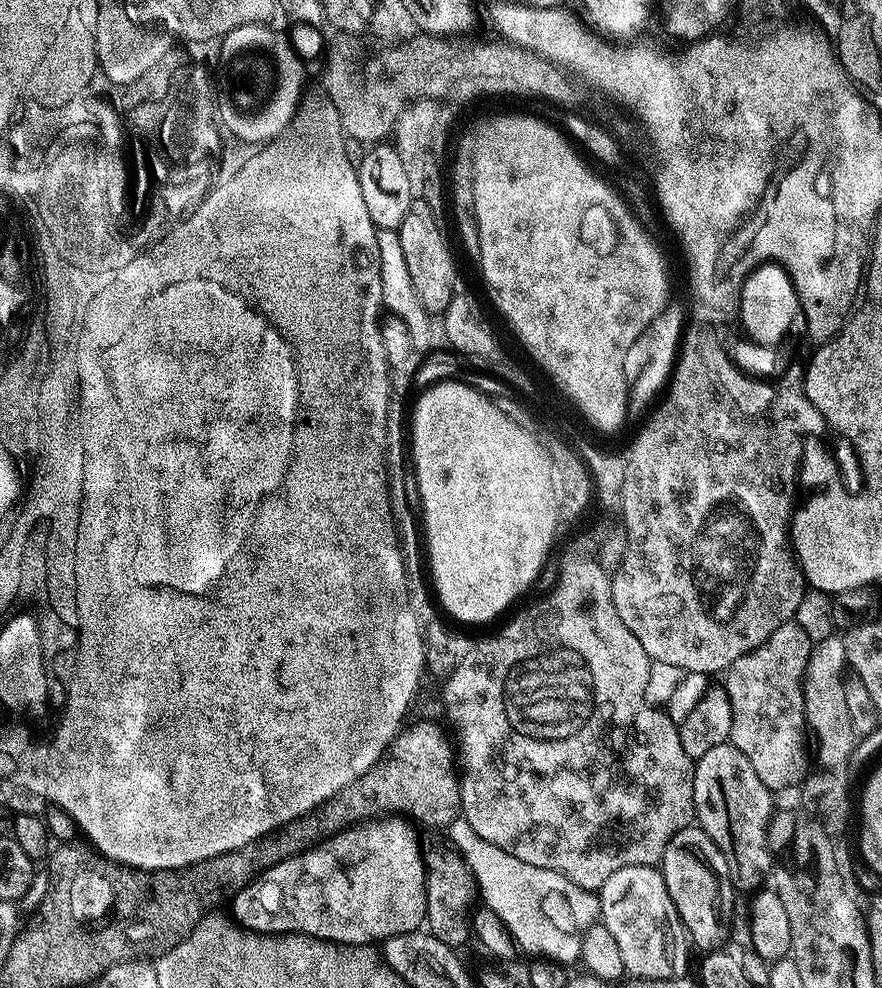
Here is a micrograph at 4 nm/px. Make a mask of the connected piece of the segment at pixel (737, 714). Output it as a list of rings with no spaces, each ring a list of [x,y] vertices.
[[[795,622],[783,624],[774,630],[774,634],[770,634],[770,638],[766,638],[766,642],[762,642],[762,646],[750,650],[750,654],[742,654],[738,662],[728,667],[723,677],[725,680],[722,680],[722,687],[728,691],[732,711],[730,743],[746,754],[750,766],[754,766],[754,774],[758,774],[762,780],[762,786],[766,786],[773,794],[780,794],[787,788],[795,789],[810,771],[810,729],[808,721],[804,719],[804,685],[809,675],[808,659],[812,656],[812,649],[814,643],[800,625]]]

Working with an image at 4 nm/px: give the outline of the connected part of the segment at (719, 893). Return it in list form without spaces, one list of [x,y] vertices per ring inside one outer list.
[[[699,826],[683,828],[666,846],[662,871],[666,890],[670,890],[691,947],[701,948],[704,954],[723,949],[729,943],[734,889],[722,850],[714,846]]]

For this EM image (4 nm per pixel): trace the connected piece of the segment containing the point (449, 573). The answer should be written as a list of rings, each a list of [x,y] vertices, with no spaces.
[[[444,380],[428,388],[416,400],[412,408],[412,464],[416,467],[416,488],[420,491],[420,508],[424,511],[424,540],[428,543],[428,568],[432,571],[432,584],[440,604],[456,620],[464,624],[484,624],[500,616],[532,583],[544,568],[544,559],[554,546],[552,534],[552,495],[546,490],[546,462],[538,449],[530,446],[529,434],[516,427],[516,420],[508,417],[492,400],[487,400],[476,388],[459,384],[456,380]]]

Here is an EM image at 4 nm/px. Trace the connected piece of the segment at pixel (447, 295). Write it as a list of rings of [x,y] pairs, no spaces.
[[[417,199],[410,206],[406,218],[402,218],[398,231],[403,257],[407,269],[410,270],[410,279],[418,302],[429,314],[442,314],[450,306],[457,291],[458,279],[454,274],[453,249],[444,241],[444,232],[436,221],[435,210],[426,201]]]

